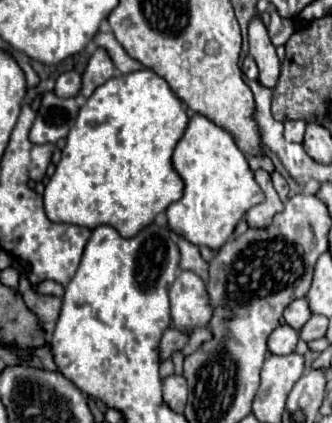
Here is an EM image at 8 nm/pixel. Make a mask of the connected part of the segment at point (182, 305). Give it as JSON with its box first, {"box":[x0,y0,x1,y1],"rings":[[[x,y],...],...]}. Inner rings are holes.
{"box":[170,270,212,332],"rings":[[[184,270],[176,276],[170,286],[170,308],[172,324],[180,330],[192,332],[196,326],[208,326],[212,308],[208,306],[206,284],[190,270]]]}

